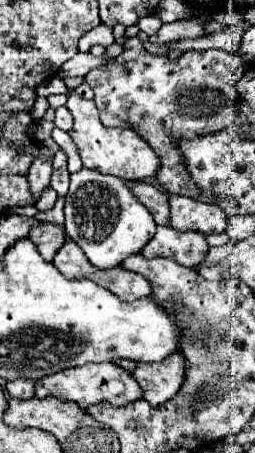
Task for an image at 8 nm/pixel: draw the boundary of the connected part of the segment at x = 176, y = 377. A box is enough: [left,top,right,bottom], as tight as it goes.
[116,353,186,407]

